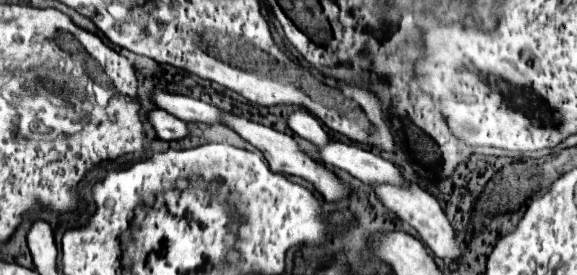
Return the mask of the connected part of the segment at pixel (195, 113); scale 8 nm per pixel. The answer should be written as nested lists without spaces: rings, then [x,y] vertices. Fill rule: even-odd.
[[[152,90],[150,100],[156,108],[170,112],[172,116],[184,122],[218,122],[216,120],[216,112],[220,112],[218,108],[190,96],[164,92],[164,90]]]

